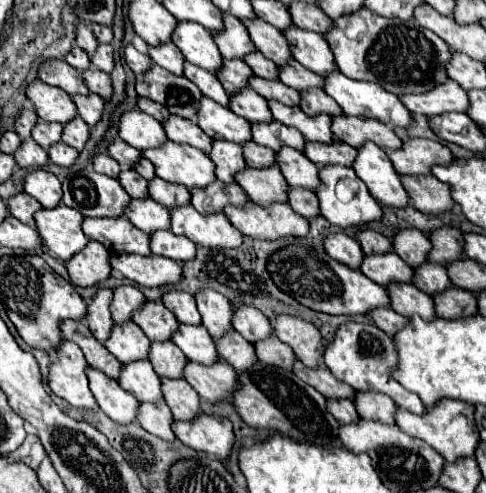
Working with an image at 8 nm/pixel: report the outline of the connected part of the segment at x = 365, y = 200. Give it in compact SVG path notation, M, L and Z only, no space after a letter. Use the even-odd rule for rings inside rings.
M325 166L321 168L321 186L317 188L321 214L339 228L367 226L371 222L383 220L383 208L373 200L363 180L355 174L353 168L343 166ZM343 178L353 178L353 198L343 202L337 198L337 182Z

